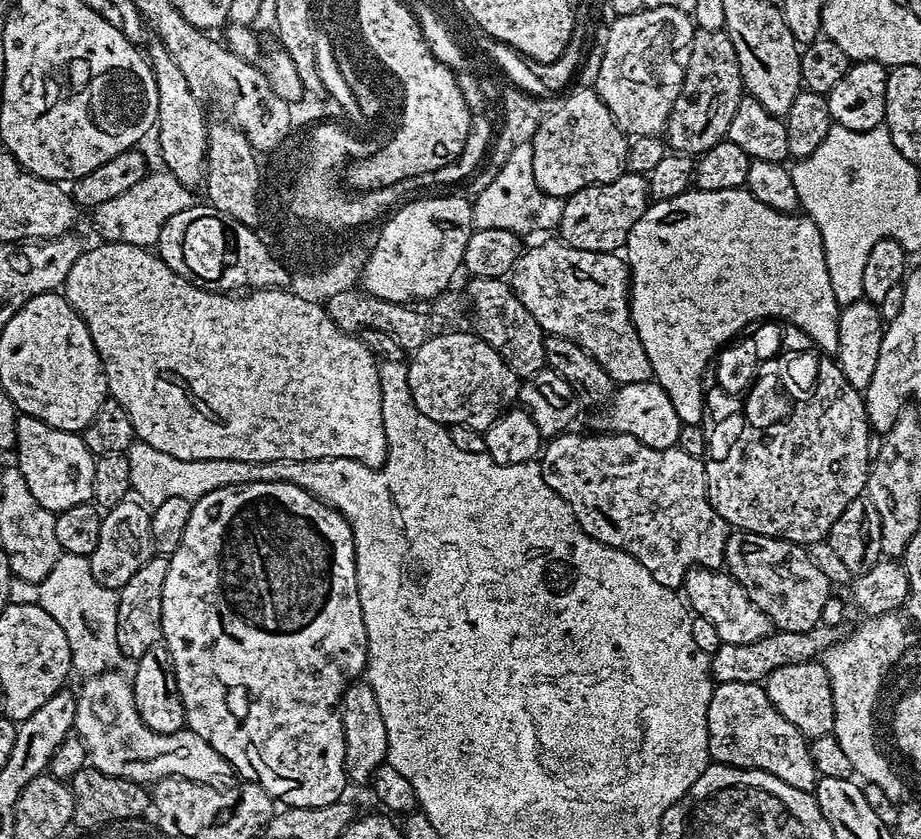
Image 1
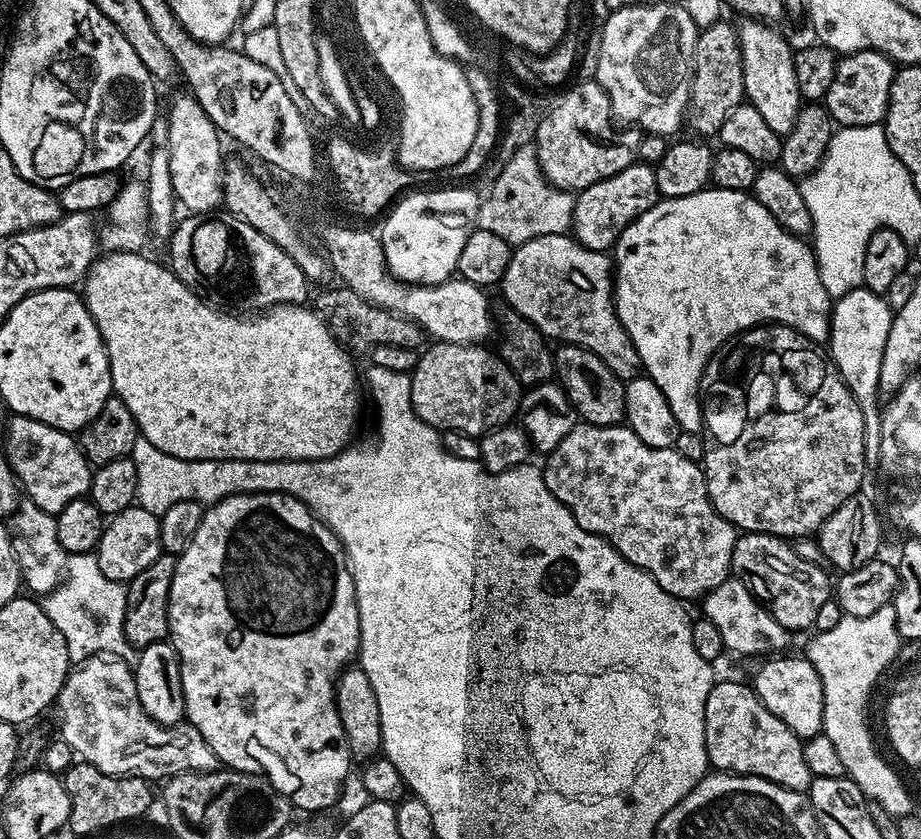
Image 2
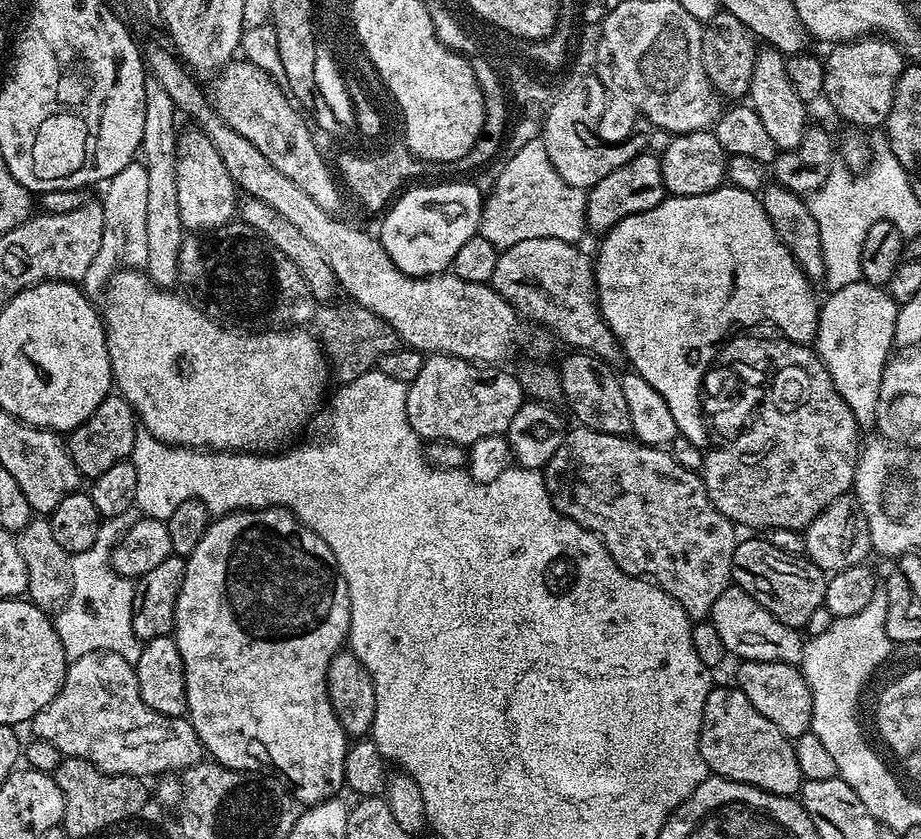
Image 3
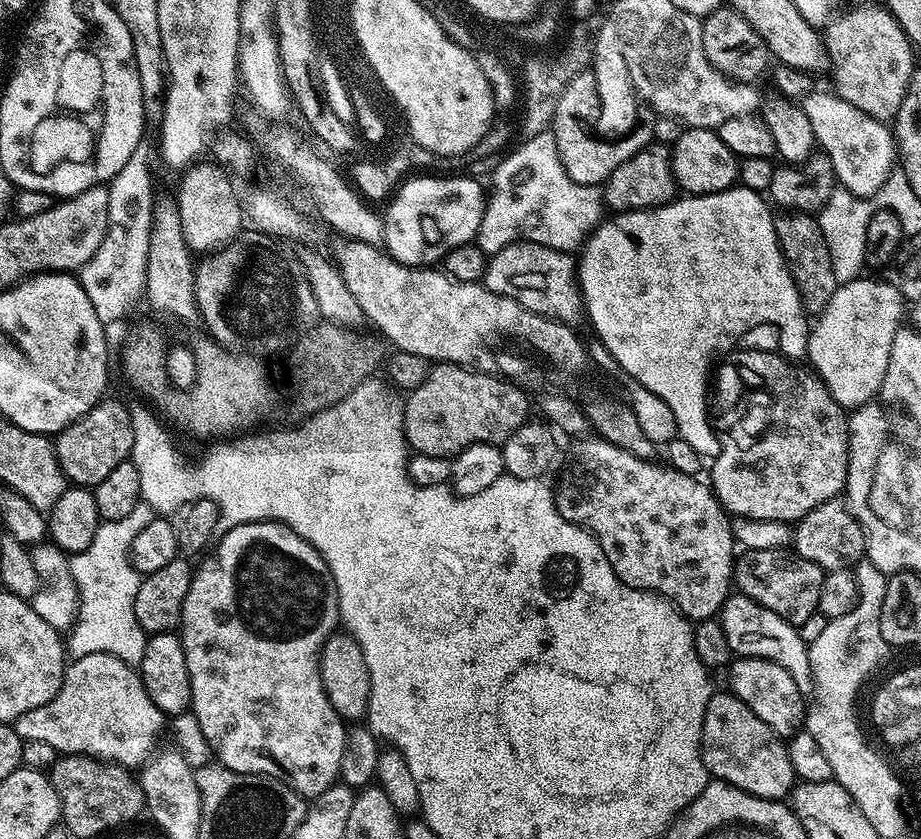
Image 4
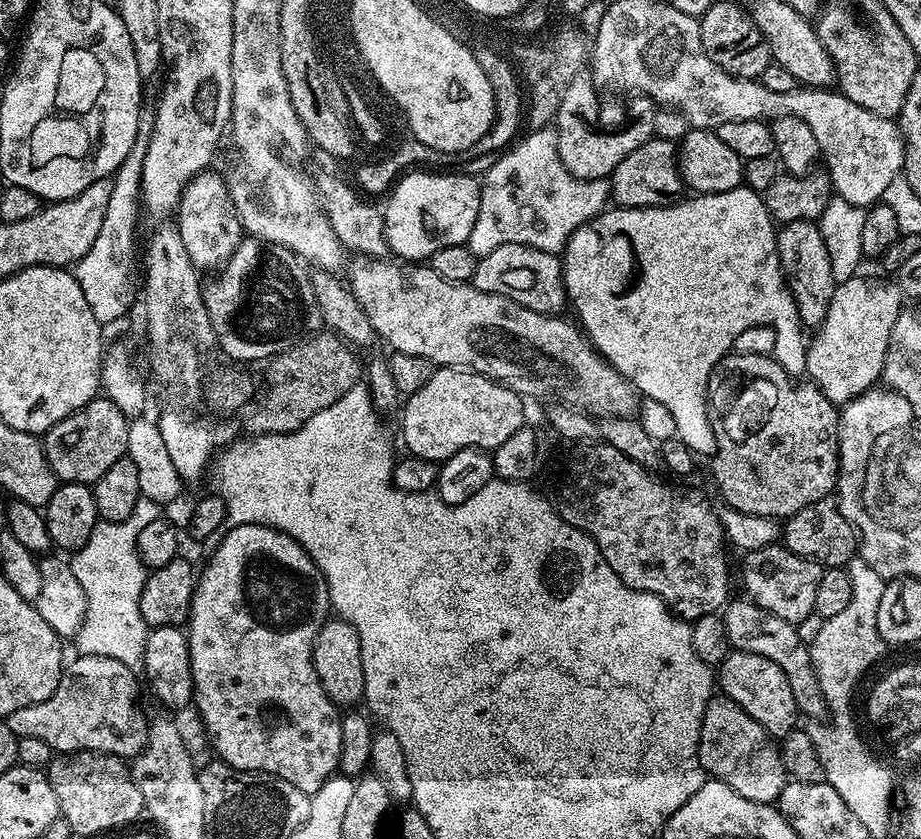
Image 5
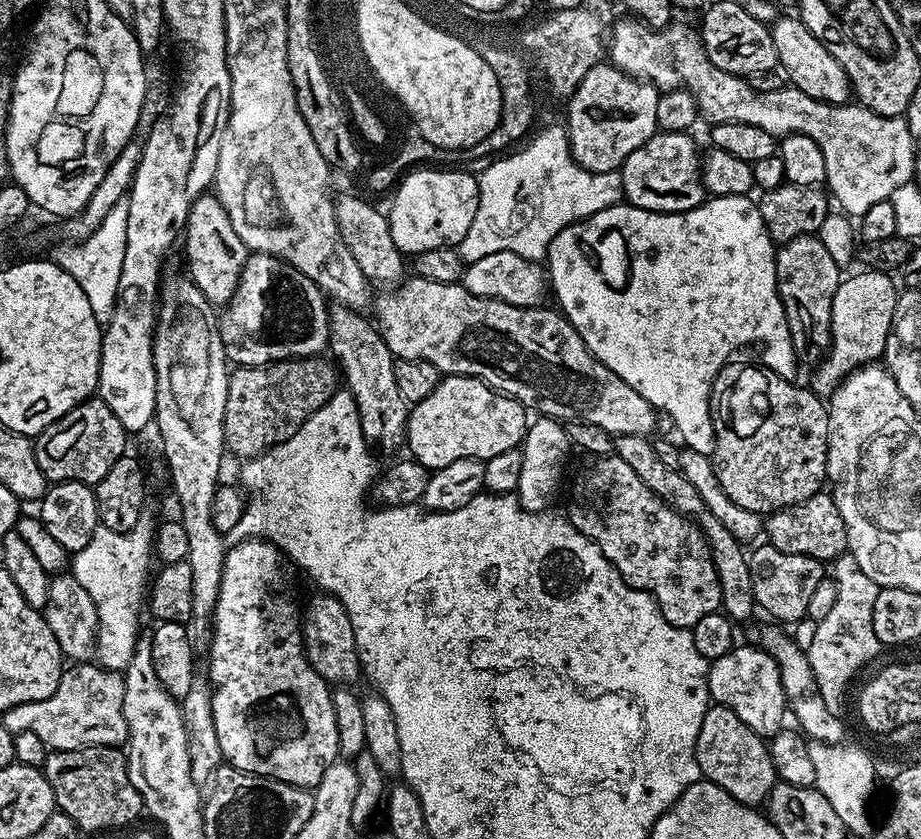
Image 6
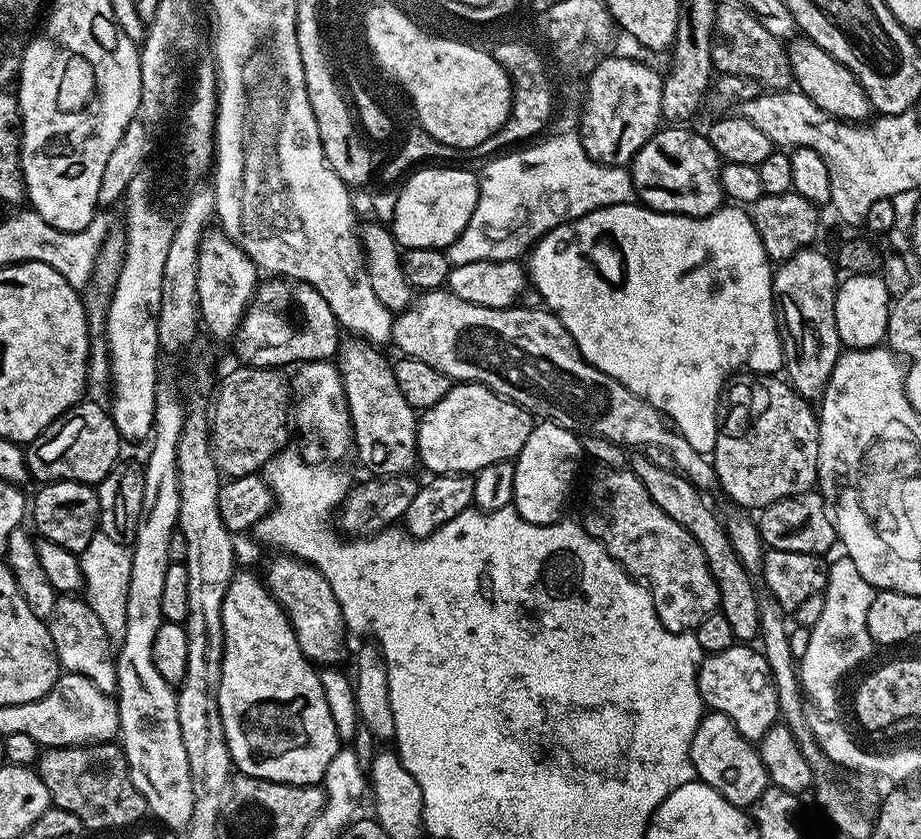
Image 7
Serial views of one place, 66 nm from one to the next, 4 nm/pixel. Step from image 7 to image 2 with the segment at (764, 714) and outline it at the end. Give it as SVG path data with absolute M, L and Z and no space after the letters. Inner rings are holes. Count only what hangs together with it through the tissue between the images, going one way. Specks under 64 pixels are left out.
M780 654L775 658L765 659L765 664L756 672L754 687L766 710L770 710L774 718L782 718L782 722L786 722L786 726L790 726L796 736L806 741L824 731L822 680L818 678L818 670L814 670L812 663L803 655L788 655Z

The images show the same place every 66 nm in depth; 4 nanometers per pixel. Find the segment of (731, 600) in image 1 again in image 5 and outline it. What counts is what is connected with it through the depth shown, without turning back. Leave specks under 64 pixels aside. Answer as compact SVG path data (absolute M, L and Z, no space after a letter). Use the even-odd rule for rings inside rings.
M747 598L735 600L733 599L722 612L733 649L737 652L762 654L762 658L770 658L770 662L777 664L788 675L790 690L794 690L797 709L803 715L804 712L808 716L825 715L826 705L812 665L812 654L809 645L802 643L798 638L796 625L770 614L770 610L752 603Z

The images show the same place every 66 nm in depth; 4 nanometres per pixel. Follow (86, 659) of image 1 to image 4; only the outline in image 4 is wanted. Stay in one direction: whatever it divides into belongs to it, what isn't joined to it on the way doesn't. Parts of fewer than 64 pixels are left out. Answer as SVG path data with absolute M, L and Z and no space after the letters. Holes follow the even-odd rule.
M142 502L123 518L100 523L94 534L94 542L90 542L86 550L71 557L80 605L76 611L76 621L72 623L66 636L66 652L69 657L105 652L114 654L133 666L142 662L148 636L142 626L138 626L138 618L134 618L134 598L138 598L138 586L142 576L134 570L128 551L130 542L134 542L134 534L150 526L153 519L152 508Z

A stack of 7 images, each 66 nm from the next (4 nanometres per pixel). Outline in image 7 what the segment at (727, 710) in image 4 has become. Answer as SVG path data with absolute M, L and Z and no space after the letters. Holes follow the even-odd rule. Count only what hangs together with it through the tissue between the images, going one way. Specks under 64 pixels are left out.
M708 710L700 719L692 743L692 764L696 768L696 776L703 784L718 790L718 794L745 810L759 804L770 786L759 747L744 738L734 722L730 722L730 718L721 712Z

